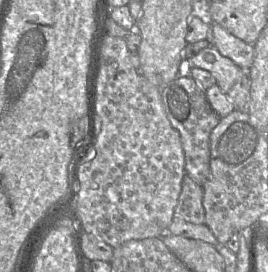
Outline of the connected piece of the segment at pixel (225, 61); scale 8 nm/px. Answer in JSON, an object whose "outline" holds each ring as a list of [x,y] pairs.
{"outline":[[[213,46],[201,49],[191,59],[187,59],[192,67],[198,67],[211,72],[216,79],[216,84],[227,93],[235,83],[241,67],[230,58],[225,57]]]}

